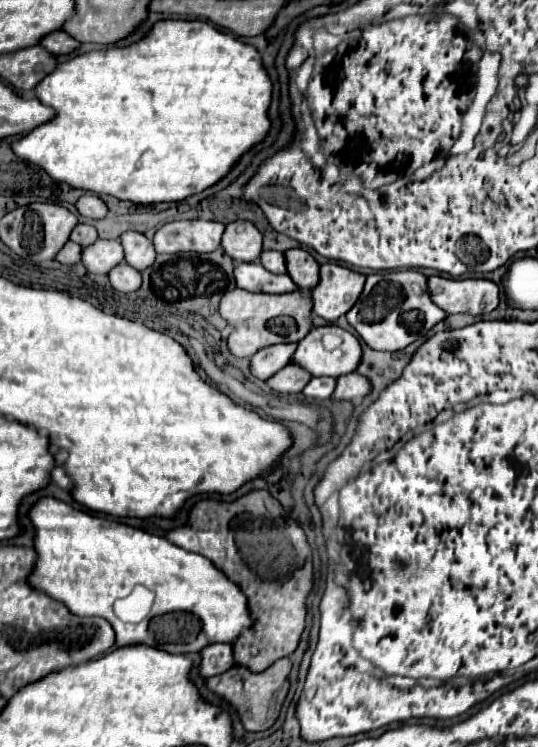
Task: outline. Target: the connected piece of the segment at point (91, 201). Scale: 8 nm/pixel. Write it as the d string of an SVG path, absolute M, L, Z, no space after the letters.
M82 195L78 201L76 201L76 209L82 217L88 217L88 219L102 219L106 215L106 205L100 197L96 195Z

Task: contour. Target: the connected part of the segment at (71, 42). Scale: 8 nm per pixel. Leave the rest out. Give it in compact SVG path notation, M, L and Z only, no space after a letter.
M52 31L52 33L48 33L46 37L40 39L40 47L44 47L46 51L50 51L50 53L54 53L54 55L68 55L68 53L72 53L78 45L80 45L80 43L78 43L76 39L68 37L68 35L62 33L62 31Z

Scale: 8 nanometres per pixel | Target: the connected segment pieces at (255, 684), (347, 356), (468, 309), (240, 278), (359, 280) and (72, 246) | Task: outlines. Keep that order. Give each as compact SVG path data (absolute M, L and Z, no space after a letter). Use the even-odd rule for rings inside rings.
M286 657L278 659L274 665L270 665L262 673L252 673L246 667L234 665L226 673L206 679L206 689L212 691L214 695L222 697L236 709L246 731L264 731L276 721L276 717L280 713L282 701L288 691L288 671L290 671L290 661ZM266 719L268 719L268 725L266 725Z
M322 325L322 327L314 327L302 341L298 341L290 363L302 365L312 377L314 375L340 377L344 373L352 373L358 367L360 357L362 357L362 347L352 333L344 331L338 325Z
M428 277L430 299L450 313L484 315L498 307L498 285L488 279L448 279Z
M258 261L238 263L234 267L234 281L238 287L242 287L246 291L264 291L264 293L298 291L298 285L286 273L284 275L268 273Z
M326 263L320 267L320 281L310 291L312 309L316 315L334 323L338 317L346 315L362 293L366 277L350 271L336 263Z
M68 241L68 243L58 251L56 261L64 263L64 265L74 265L74 263L78 263L78 261L80 261L80 251L82 251L82 247L80 247L78 243Z

